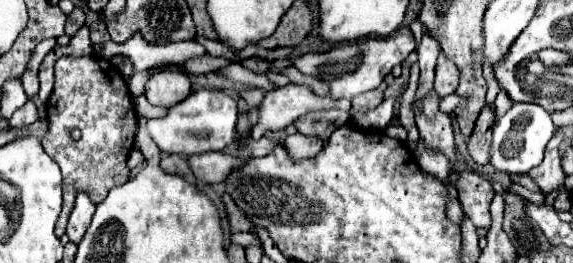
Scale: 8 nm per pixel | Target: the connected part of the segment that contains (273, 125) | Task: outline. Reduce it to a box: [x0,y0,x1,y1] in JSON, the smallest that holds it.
[252,84,351,138]

